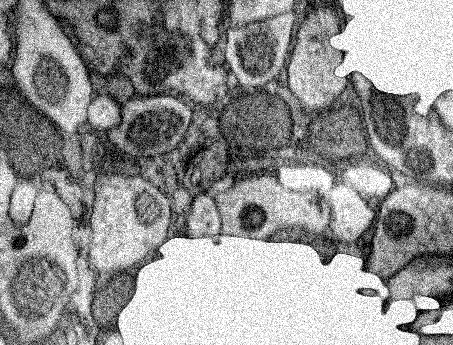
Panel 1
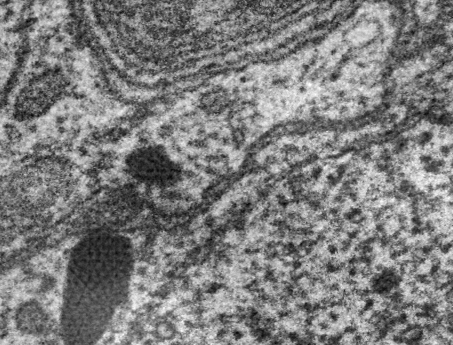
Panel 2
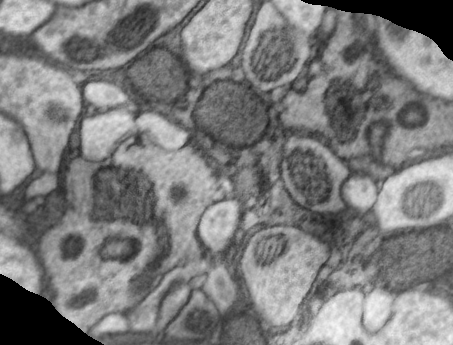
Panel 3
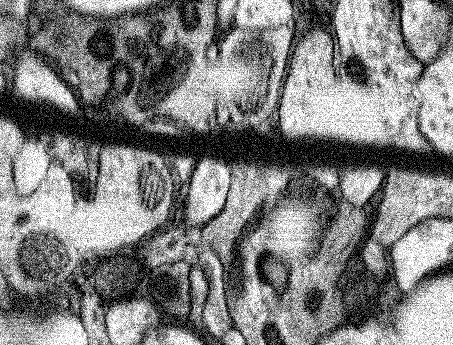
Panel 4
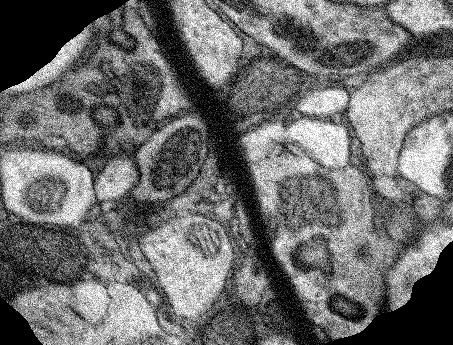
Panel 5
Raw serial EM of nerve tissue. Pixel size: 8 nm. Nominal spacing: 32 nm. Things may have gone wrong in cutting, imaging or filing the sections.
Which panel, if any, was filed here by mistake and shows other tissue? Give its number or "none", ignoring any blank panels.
2

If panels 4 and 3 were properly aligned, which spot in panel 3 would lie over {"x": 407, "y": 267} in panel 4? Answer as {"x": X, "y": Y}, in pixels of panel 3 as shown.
{"x": 11, "y": 172}

